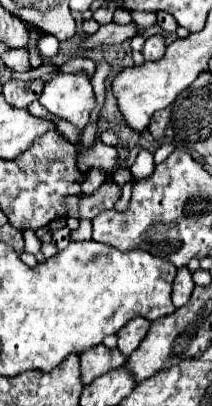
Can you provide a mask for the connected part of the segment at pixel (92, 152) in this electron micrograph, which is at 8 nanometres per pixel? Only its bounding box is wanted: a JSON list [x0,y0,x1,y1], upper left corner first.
[77,141,119,173]

